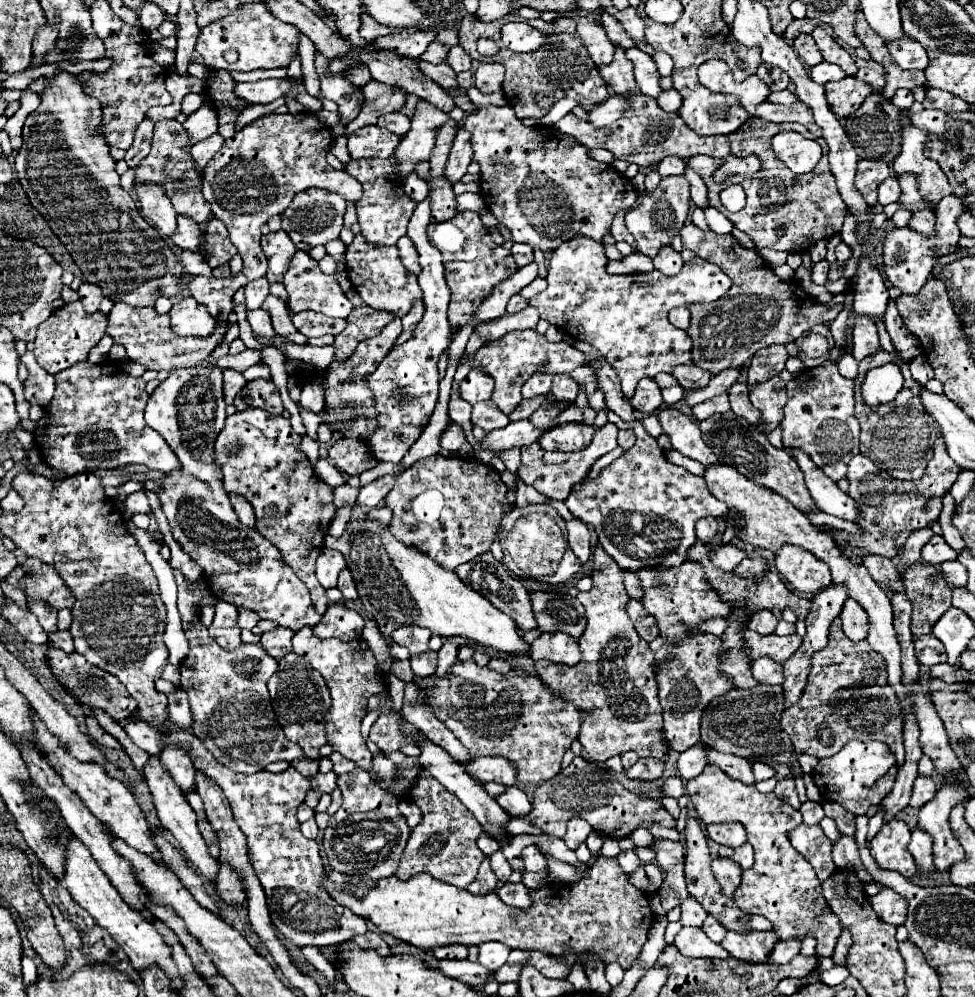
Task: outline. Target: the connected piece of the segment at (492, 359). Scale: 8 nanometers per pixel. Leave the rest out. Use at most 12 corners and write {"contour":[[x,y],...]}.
{"contour":[[537,330],[481,346],[471,366],[511,414],[535,372],[569,374],[583,352]]}

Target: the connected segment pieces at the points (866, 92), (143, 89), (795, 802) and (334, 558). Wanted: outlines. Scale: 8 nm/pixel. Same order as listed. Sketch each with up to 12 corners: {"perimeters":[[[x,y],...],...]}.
{"perimeters":[[[855,76],[825,86],[837,118],[849,118],[875,90]],[[141,24],[109,42],[105,76],[83,90],[103,104],[109,146],[127,150],[151,106],[171,104],[167,70]],[[783,778],[775,786],[775,796],[791,804],[801,806],[801,800],[791,778]],[[323,548],[317,578],[323,588],[335,588],[345,568],[341,552]]]}

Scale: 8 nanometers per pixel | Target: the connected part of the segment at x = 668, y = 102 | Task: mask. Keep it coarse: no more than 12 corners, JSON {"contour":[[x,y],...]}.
{"contour":[[661,90],[657,104],[665,112],[677,112],[681,96],[677,90]]}

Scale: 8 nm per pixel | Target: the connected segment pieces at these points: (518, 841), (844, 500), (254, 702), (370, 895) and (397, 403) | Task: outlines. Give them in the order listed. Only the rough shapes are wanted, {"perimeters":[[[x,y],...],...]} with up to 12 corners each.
{"perimeters":[[[513,836],[503,844],[511,868],[525,872],[521,852],[533,836]],[[795,450],[815,506],[857,520],[855,500],[841,492],[803,450]],[[193,618],[191,732],[243,774],[303,754],[275,718],[261,644],[221,648]],[[617,858],[529,910],[429,874],[321,888],[425,950],[489,940],[627,970],[653,922]],[[429,200],[407,236],[419,252],[425,314],[365,380],[375,458],[401,462],[439,396],[451,342],[451,290],[425,234]]]}

